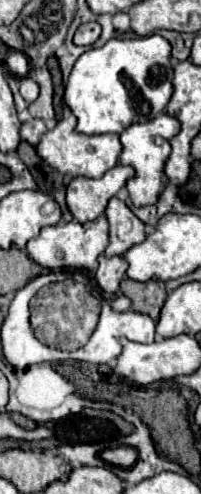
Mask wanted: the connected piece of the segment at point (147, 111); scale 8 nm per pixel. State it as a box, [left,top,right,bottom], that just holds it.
[64,35,172,135]

